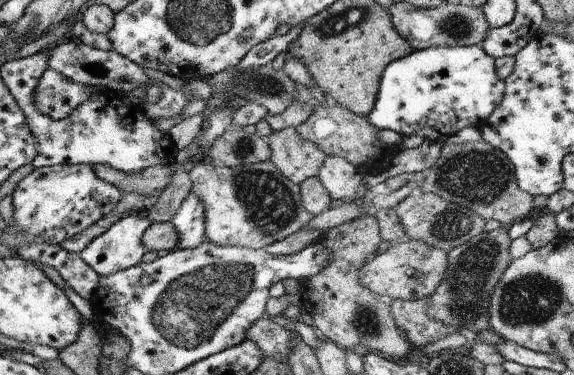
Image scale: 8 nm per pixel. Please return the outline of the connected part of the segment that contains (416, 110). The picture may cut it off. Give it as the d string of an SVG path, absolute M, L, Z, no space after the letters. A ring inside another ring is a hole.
M480 44L470 46L427 47L412 50L409 55L395 59L381 72L373 109L366 115L369 126L376 130L391 130L400 136L418 135L425 140L446 141L463 127L479 126L491 115L497 103L503 101L503 79L499 79L494 68L494 58L487 55Z

